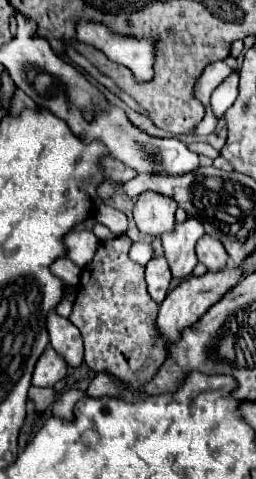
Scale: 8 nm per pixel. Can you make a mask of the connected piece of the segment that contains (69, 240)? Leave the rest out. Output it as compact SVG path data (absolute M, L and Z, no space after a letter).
M69 231L63 239L67 257L79 267L85 267L85 263L93 259L95 249L99 245L99 239L91 231Z

